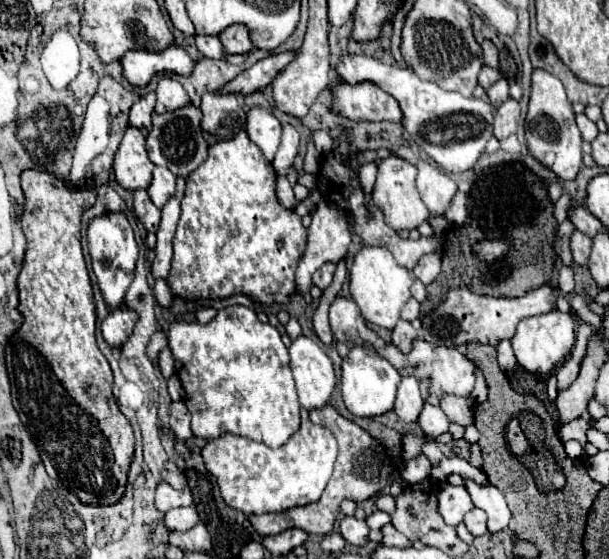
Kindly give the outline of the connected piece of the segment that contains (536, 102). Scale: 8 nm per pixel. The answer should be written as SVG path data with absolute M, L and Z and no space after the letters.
M545 69L533 71L525 135L527 135L527 147L539 163L549 167L559 179L573 181L577 177L577 173L583 167L583 157L581 157L583 139L581 139L581 133L575 123L573 105L567 99L563 83L555 75L547 73Z

